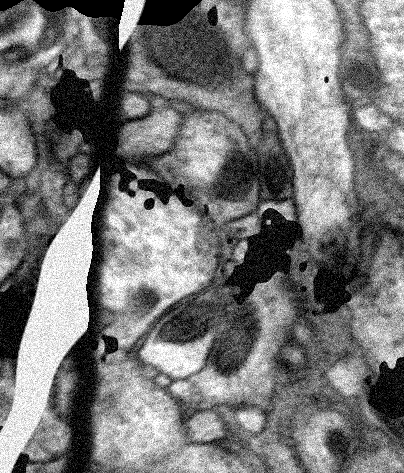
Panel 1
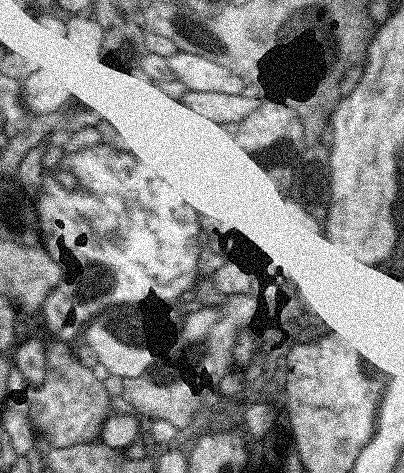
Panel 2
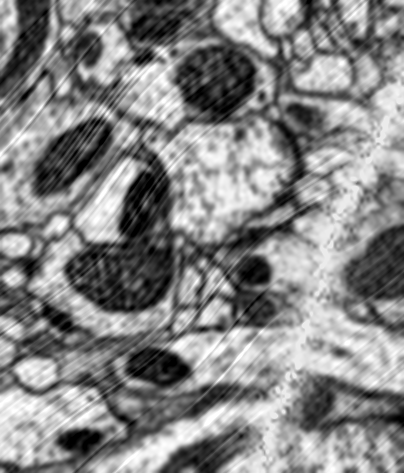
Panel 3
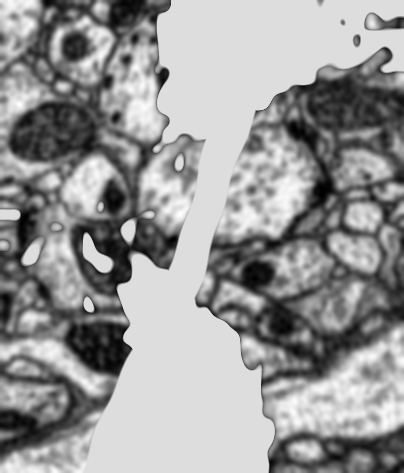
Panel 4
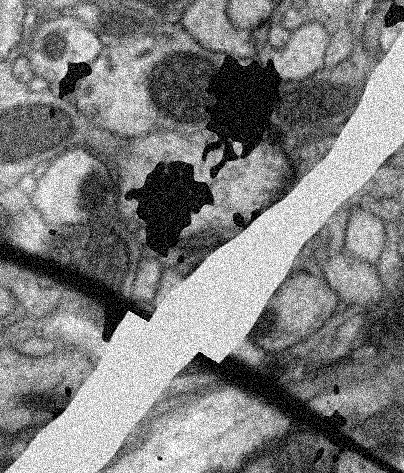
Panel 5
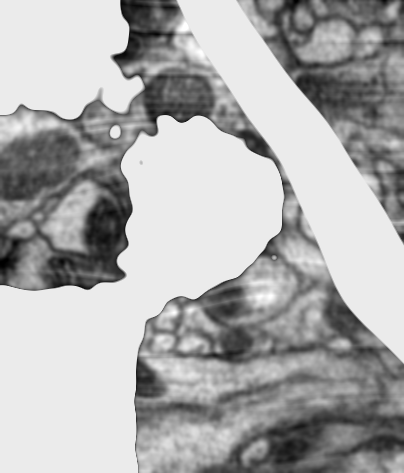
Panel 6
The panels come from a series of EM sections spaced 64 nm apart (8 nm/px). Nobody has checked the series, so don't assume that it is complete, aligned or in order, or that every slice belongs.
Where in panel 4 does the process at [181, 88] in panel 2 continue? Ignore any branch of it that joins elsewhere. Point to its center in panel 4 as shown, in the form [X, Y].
[333, 222]

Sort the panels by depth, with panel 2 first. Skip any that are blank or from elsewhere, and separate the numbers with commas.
2, 1, 3, 6, 5, 4

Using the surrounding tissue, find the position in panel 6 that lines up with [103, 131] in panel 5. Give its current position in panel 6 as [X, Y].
[110, 153]

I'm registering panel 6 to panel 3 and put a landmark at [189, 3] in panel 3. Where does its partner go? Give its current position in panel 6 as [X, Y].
[152, 28]

